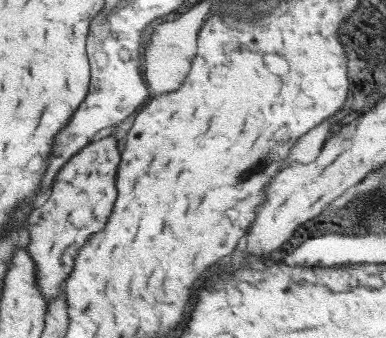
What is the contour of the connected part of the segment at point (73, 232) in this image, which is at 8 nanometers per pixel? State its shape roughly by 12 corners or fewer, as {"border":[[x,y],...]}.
{"border":[[110,134],[59,171],[27,218],[48,304],[118,200]]}

